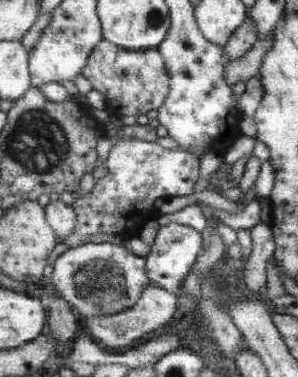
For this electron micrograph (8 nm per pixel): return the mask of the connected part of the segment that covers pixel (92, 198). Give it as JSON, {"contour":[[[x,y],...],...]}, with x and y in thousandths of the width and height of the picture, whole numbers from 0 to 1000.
{"contour":[[[433,355],[383,379],[356,427],[359,464],[329,477],[299,520],[252,515],[242,549],[262,568],[262,597],[242,623],[208,631],[228,660],[289,645],[322,618],[383,623],[409,637],[463,631],[477,597],[517,581],[517,538],[544,523],[621,525],[671,485],[671,419],[617,395],[564,395],[530,377],[450,369]]]}

